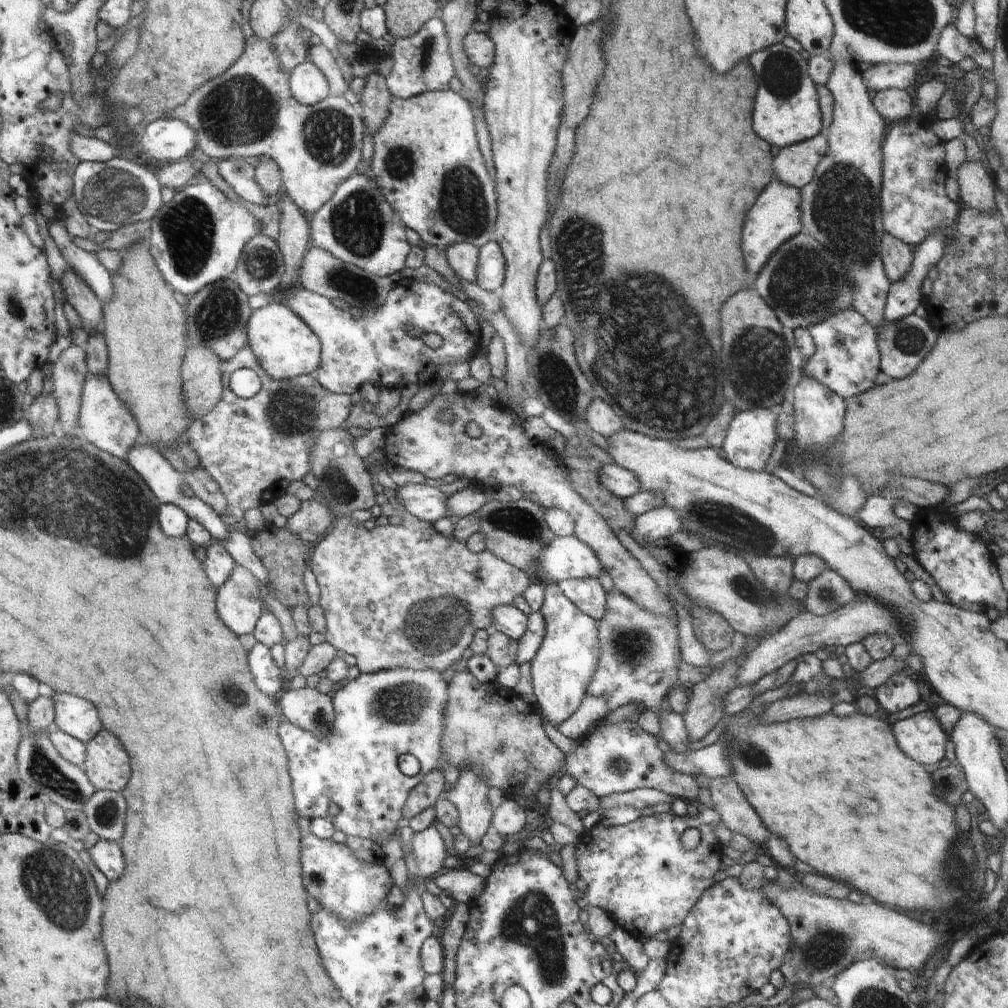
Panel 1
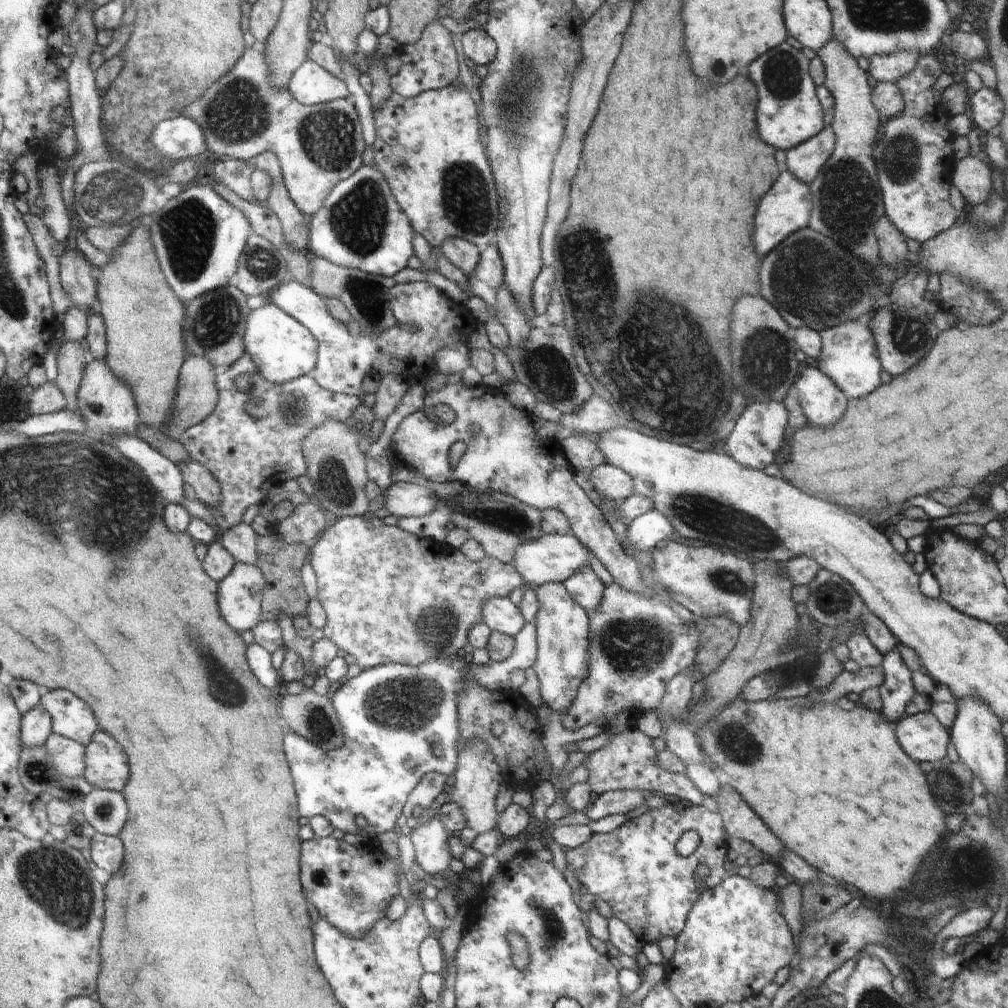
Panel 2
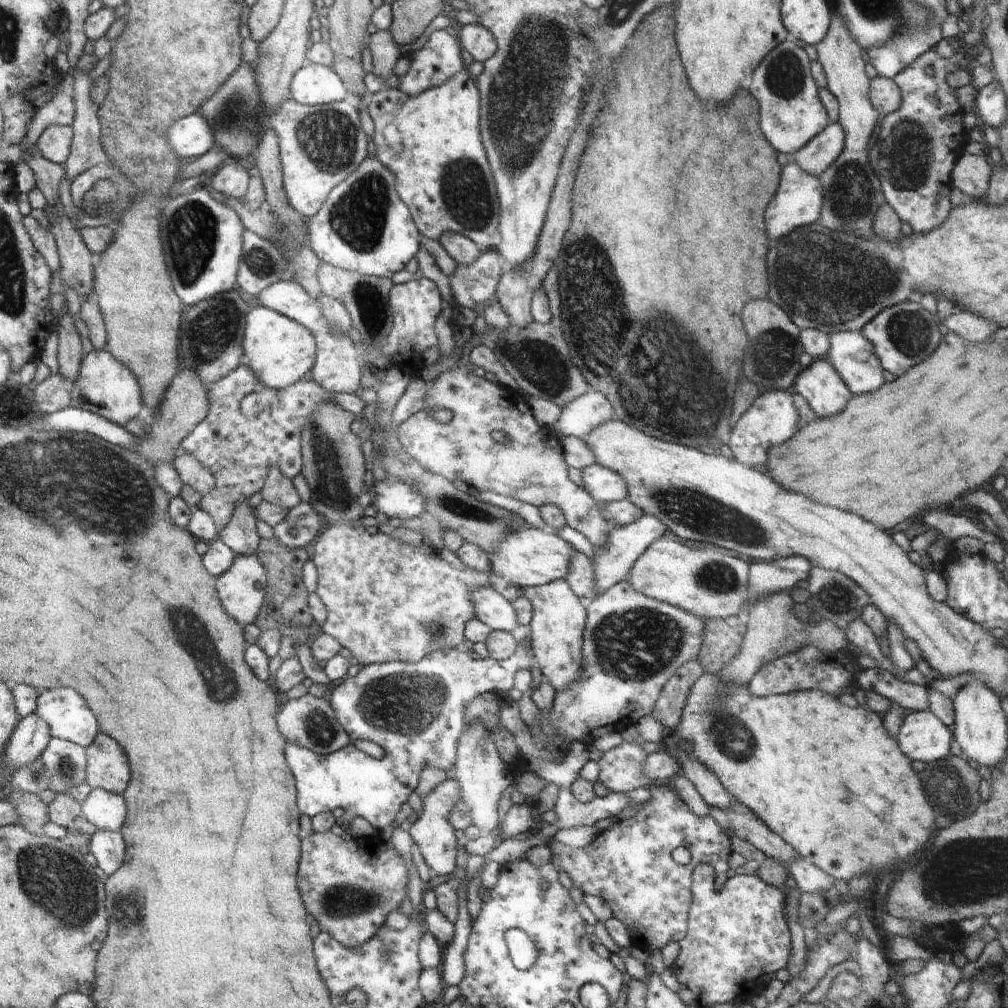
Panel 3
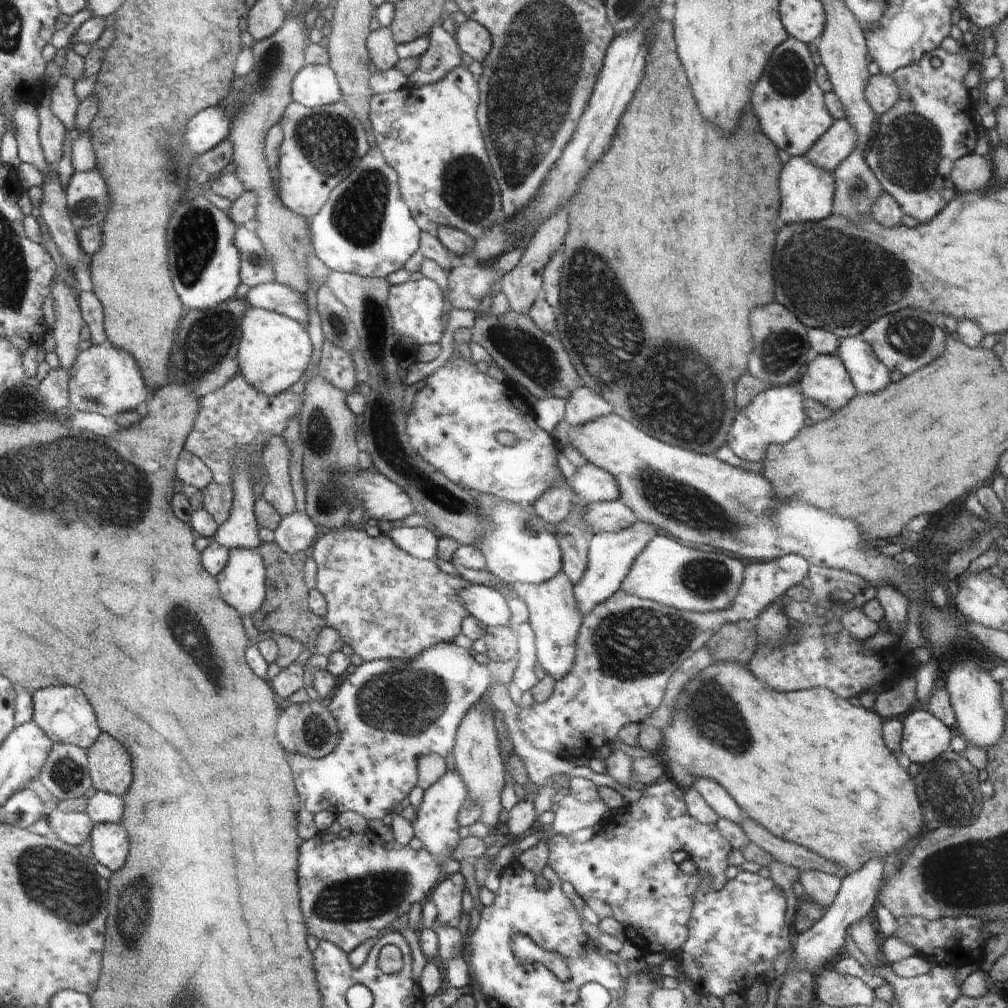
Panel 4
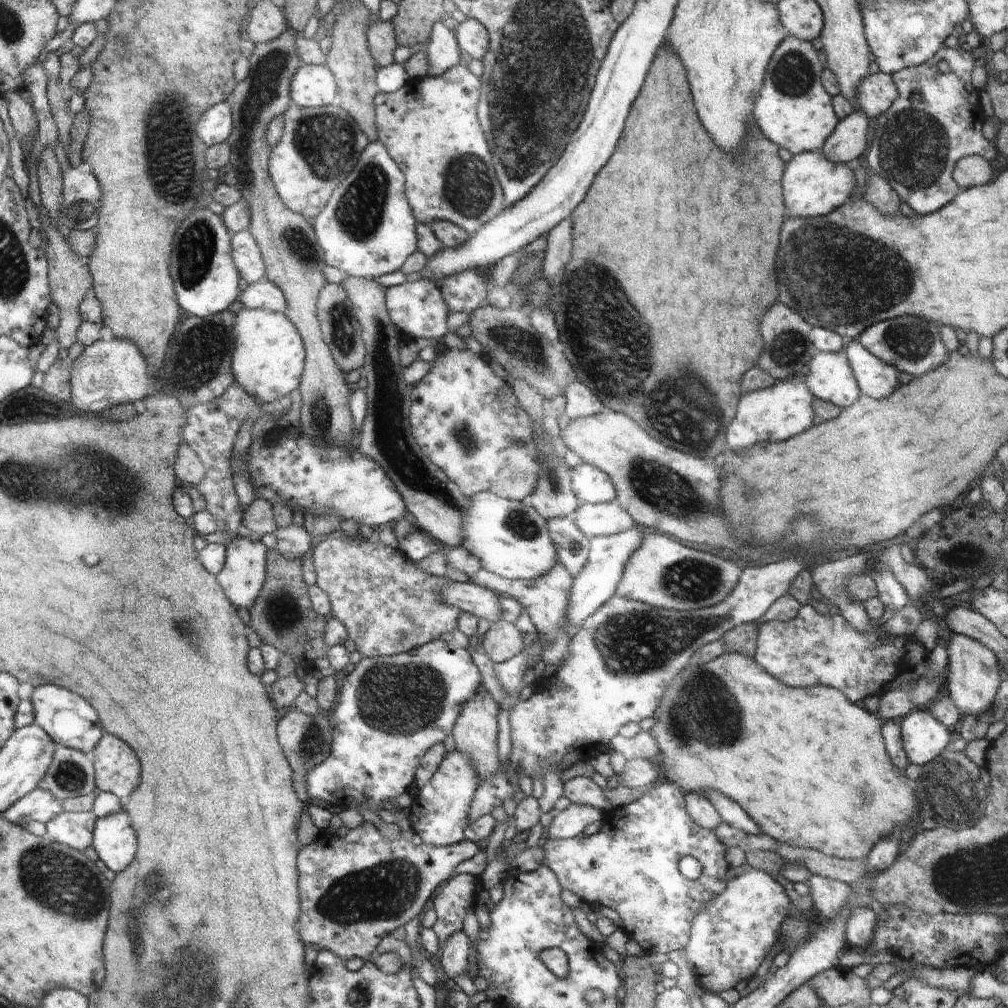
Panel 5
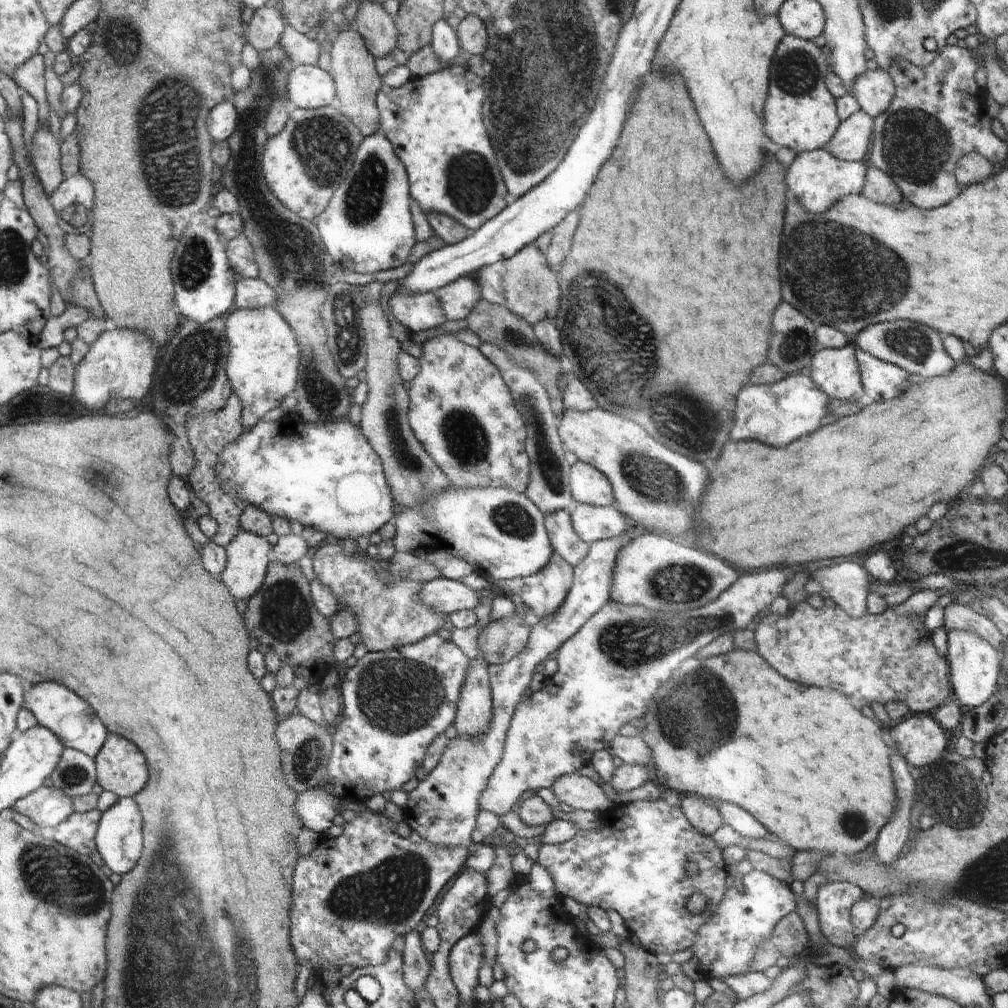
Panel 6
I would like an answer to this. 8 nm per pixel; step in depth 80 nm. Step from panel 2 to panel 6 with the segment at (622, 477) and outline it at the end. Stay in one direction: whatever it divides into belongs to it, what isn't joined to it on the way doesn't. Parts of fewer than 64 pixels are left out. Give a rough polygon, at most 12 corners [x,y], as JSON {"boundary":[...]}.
{"boundary":[[588,463],[571,466],[574,504],[613,506],[610,479]]}

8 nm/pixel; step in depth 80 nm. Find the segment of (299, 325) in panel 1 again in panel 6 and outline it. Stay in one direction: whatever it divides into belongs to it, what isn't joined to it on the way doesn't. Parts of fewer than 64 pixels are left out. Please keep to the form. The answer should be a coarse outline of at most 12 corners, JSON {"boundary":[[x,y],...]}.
{"boundary":[[272,306],[227,316],[239,433],[296,395],[300,346]]}

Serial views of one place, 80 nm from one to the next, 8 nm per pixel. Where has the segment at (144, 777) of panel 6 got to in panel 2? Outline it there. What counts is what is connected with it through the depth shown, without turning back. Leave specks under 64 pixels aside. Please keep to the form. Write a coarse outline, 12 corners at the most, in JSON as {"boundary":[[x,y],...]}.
{"boundary":[[96,734],[85,746],[85,779],[122,792],[128,760],[120,744]]}

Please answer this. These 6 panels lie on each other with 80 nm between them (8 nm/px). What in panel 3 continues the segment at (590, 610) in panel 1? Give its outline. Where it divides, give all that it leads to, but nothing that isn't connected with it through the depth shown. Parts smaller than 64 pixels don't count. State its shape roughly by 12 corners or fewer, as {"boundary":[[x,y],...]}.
{"boundary":[[573,550],[565,579],[582,600],[596,594],[591,560]]}

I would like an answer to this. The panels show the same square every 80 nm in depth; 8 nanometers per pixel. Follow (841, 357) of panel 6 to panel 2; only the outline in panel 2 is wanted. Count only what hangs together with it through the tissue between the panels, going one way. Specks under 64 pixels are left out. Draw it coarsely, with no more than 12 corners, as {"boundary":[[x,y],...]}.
{"boundary":[[814,362],[795,389],[808,425],[834,425],[848,398]]}

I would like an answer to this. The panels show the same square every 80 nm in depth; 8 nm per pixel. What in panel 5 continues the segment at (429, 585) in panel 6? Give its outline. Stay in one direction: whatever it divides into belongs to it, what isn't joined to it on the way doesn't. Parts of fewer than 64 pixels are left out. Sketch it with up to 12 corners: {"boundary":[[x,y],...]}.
{"boundary":[[448,579],[441,600],[490,623],[501,618],[499,597],[474,583]]}

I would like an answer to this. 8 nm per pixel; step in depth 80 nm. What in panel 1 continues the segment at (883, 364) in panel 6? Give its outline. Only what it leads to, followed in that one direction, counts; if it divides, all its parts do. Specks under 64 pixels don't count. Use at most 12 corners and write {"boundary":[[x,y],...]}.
{"boundary":[[852,309],[808,328],[802,374],[843,399],[875,385],[877,330]]}

